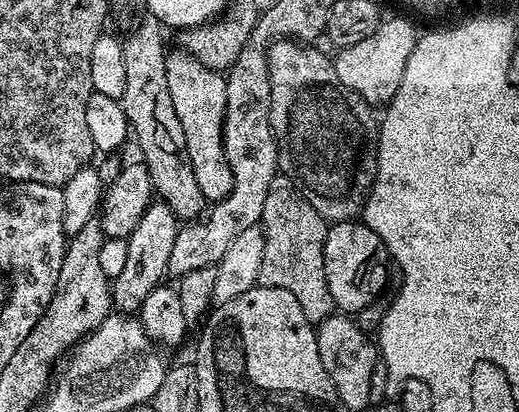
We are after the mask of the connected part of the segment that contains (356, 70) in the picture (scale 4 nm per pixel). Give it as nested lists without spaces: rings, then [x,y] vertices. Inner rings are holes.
[[[388,16],[361,43],[353,43],[353,47],[345,47],[334,54],[333,60],[337,79],[349,87],[361,99],[365,99],[372,107],[386,106],[393,99],[397,87],[401,87],[401,79],[405,75],[405,63],[409,63],[409,55],[413,55],[413,47],[417,40],[417,32],[403,17]]]

